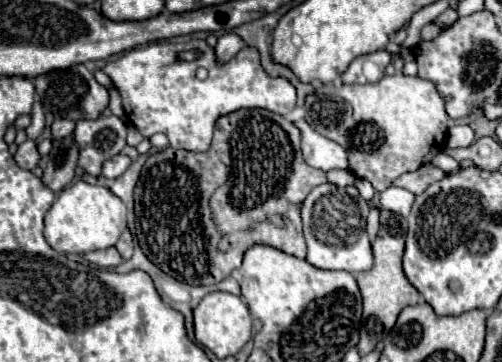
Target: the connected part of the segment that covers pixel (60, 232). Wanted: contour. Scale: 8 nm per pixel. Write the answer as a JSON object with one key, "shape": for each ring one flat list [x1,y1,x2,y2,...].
{"shape":[[74,182,66,186,56,202,44,216,44,238,62,254,86,254,92,250,110,248,118,242,126,230,126,206,104,186,92,186,88,182]]}

